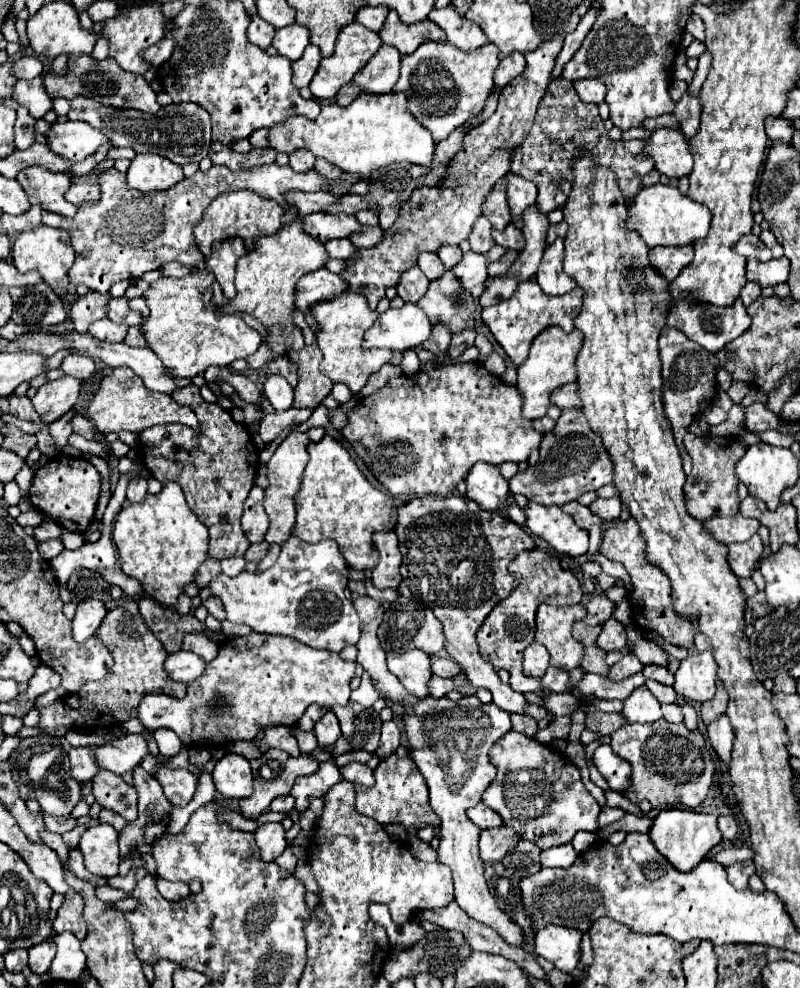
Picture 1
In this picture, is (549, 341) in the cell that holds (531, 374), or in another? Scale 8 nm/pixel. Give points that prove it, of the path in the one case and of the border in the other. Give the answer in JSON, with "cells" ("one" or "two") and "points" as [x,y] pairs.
{"cells":"one","points":[[542,357]]}

